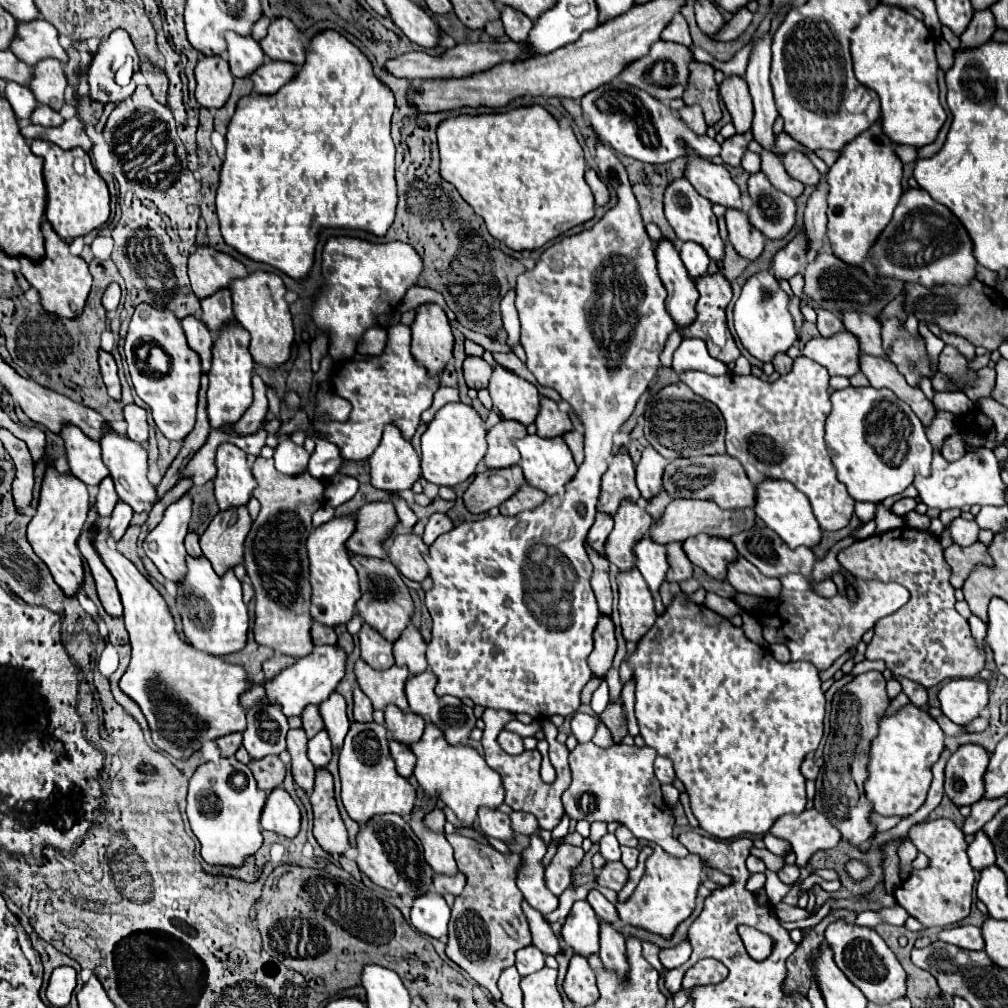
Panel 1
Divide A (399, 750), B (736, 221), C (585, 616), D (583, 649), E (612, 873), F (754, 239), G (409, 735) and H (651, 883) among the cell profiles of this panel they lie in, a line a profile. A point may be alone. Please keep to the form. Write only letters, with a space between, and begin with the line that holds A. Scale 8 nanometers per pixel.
A
B F
C D
E
G
H

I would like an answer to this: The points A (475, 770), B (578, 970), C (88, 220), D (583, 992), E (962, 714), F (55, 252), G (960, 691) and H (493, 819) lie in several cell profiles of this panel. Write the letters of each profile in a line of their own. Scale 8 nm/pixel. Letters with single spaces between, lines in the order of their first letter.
A
B D
C
E G
F
H

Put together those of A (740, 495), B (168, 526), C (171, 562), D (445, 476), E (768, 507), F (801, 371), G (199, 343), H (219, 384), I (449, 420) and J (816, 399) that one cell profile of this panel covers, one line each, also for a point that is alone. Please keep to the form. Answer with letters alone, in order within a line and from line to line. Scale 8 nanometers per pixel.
A
B C
D I
E
F J
G
H

